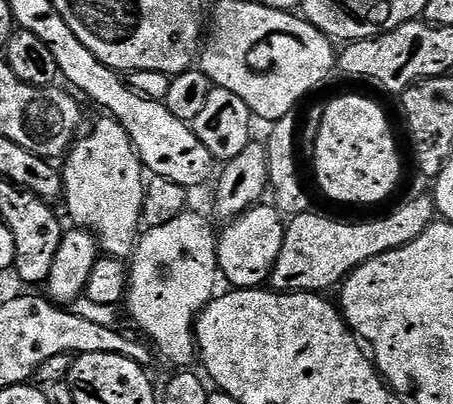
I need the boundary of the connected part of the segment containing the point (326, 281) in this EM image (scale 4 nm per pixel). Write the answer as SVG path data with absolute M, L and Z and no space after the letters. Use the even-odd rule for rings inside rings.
M430 195L415 196L404 202L400 208L392 210L388 216L380 220L367 220L364 224L346 224L343 220L330 220L327 216L318 216L318 211L312 210L300 216L290 217L285 224L285 238L281 246L281 254L277 258L275 268L271 271L270 287L276 292L313 292L326 293L326 288L342 285L343 281L365 262L374 256L385 254L394 248L413 242L436 219L434 199Z

